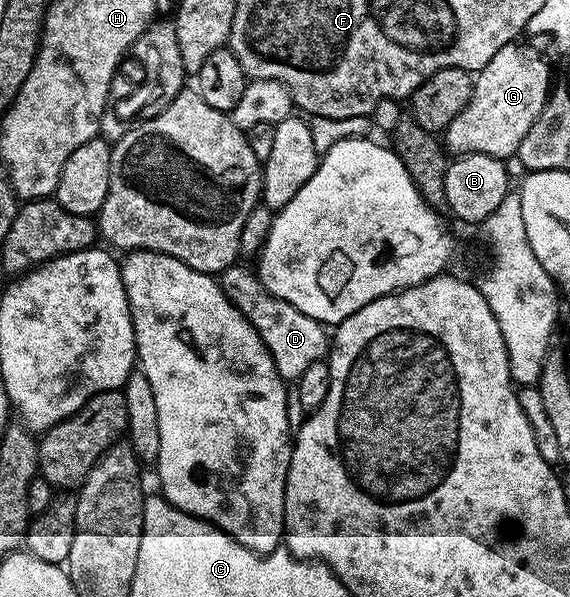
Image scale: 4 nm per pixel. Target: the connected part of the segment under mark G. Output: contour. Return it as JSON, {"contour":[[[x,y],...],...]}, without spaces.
{"contour":[[[520,44],[502,47],[502,51],[475,74],[470,103],[442,133],[449,154],[481,153],[501,159],[519,154],[522,139],[526,139],[530,127],[540,118],[554,81],[553,70],[548,70],[547,63]]]}

